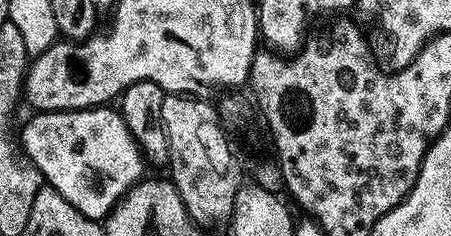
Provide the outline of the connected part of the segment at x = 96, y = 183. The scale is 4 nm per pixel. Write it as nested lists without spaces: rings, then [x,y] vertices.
[[[105,105],[86,111],[41,111],[33,116],[18,135],[23,154],[40,170],[45,184],[86,218],[107,219],[116,204],[145,178],[145,156],[119,110]]]

